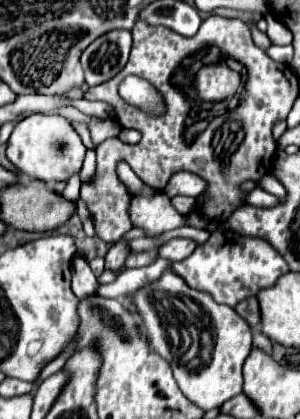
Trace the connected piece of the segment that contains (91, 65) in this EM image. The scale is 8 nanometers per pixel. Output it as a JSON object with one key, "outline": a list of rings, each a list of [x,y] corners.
{"outline":[[[110,31],[92,41],[82,53],[82,69],[90,87],[110,81],[118,75],[130,55],[132,35],[130,31]]]}

